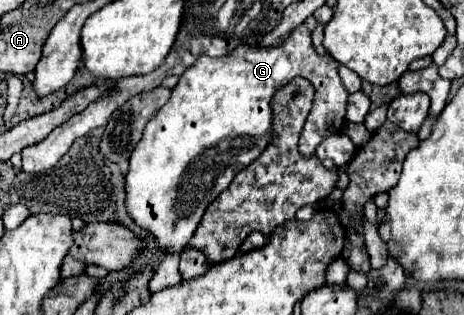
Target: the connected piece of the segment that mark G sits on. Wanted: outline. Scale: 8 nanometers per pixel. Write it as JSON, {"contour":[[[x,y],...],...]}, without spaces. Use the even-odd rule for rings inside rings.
{"contour":[[[297,26],[295,32],[283,44],[273,48],[243,44],[221,58],[199,56],[195,64],[181,74],[169,102],[147,124],[143,138],[139,140],[129,158],[127,212],[131,214],[131,218],[141,228],[151,232],[165,252],[179,254],[181,248],[191,240],[195,228],[199,226],[205,208],[223,190],[229,188],[237,172],[247,168],[271,144],[273,96],[281,86],[289,84],[295,76],[307,78],[315,88],[313,108],[309,112],[309,120],[305,120],[305,128],[299,140],[299,154],[303,158],[311,158],[321,140],[325,140],[331,134],[339,134],[345,124],[345,106],[349,92],[345,90],[337,68],[337,62],[329,54],[321,56],[315,52],[311,44],[311,30],[307,26]]]}

